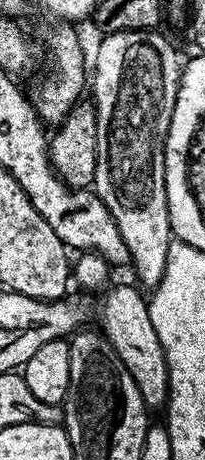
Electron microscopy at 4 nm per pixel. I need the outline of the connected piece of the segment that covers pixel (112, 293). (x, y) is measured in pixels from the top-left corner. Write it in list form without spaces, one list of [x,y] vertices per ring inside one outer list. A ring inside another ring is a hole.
[[[111,286],[105,292],[107,295],[102,299],[100,330],[116,349],[120,361],[124,361],[124,365],[132,373],[136,385],[142,391],[142,399],[147,408],[165,408],[170,397],[168,365],[166,354],[160,345],[160,337],[156,337],[156,329],[152,329],[152,317],[147,296],[145,294],[142,296],[143,292],[137,286],[134,286],[135,288],[113,287]]]

